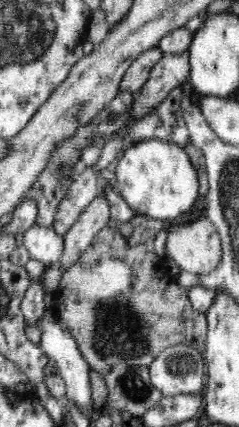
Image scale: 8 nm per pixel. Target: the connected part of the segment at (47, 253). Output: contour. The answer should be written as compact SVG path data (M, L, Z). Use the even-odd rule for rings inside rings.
M32 226L23 236L24 245L32 259L43 262L47 268L58 266L64 254L64 237L54 227Z

